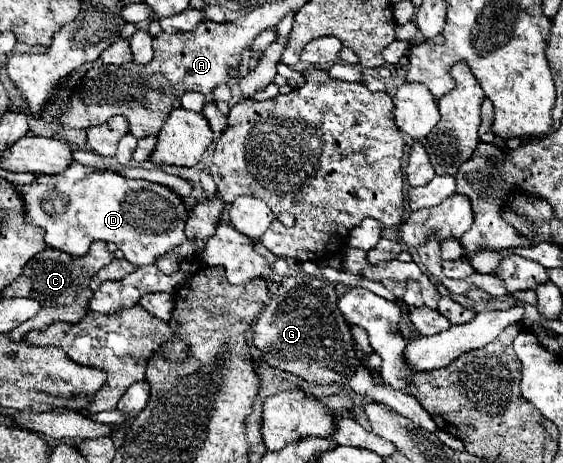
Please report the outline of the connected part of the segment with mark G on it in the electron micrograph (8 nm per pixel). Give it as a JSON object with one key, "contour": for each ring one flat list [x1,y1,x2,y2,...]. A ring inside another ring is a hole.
{"contour":[[309,275,285,277,277,293,265,303,261,315,253,325,253,345,261,351,263,361,269,363,271,367,285,369,311,383,347,385,355,393,371,397,377,403,383,403,389,409,401,413,403,417,407,417,425,431,435,433,439,429,417,399,401,391,395,391,387,383,375,383,373,377,355,359,351,329,337,307,335,287,321,279]]}

